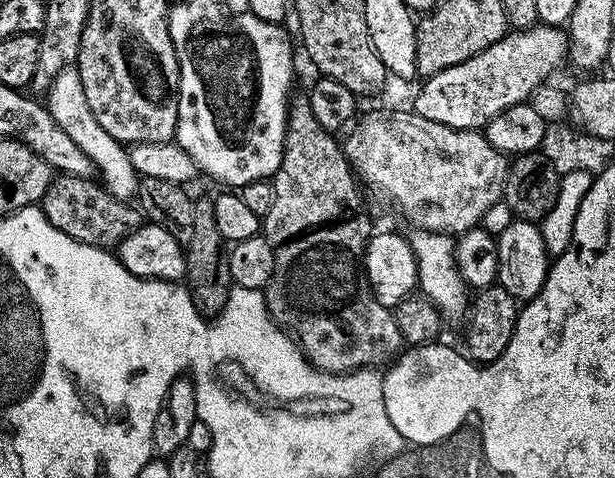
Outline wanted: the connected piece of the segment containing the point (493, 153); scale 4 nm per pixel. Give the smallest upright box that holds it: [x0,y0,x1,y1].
[341,108,509,235]

